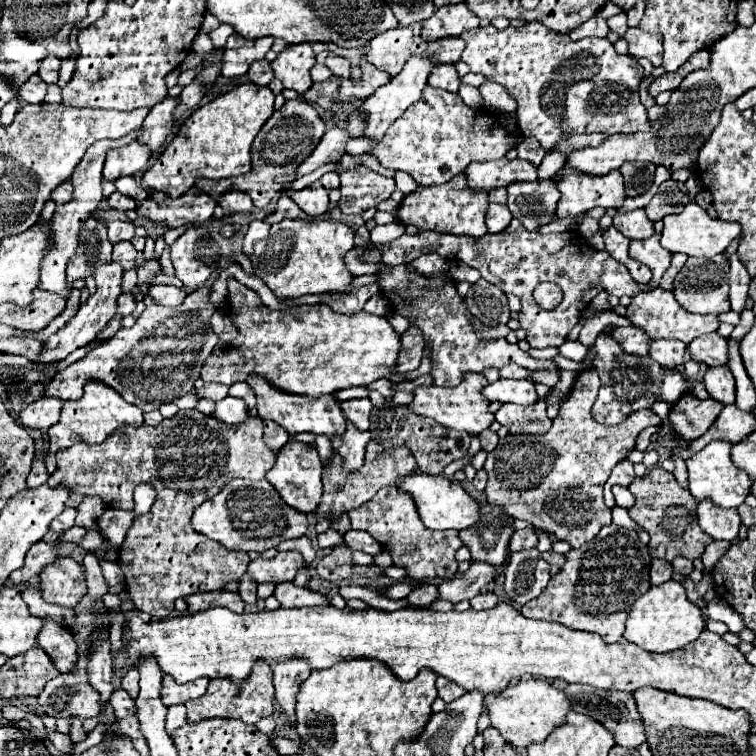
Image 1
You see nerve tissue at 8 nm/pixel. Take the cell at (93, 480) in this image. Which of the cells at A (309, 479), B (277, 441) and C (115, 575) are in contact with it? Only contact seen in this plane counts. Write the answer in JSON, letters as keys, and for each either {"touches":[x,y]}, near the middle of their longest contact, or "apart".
{"A":{"touches":[272,466]},"B":{"touches":[263,439]},"C":{"touches":[123,574]}}

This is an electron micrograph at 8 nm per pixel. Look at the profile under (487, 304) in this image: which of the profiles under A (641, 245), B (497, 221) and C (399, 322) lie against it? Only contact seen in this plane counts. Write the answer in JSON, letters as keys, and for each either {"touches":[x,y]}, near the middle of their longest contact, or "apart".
{"A":{"touches":[494,285]},"B":"apart","C":"apart"}

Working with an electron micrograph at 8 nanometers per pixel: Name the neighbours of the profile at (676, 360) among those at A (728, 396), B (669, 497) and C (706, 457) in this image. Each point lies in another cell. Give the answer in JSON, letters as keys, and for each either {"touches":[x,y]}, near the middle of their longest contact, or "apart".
{"A":"apart","B":"apart","C":"apart"}

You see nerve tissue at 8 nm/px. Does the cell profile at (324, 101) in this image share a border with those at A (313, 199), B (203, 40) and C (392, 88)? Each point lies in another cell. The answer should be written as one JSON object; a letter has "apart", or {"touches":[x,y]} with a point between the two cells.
{"A":"apart","B":"apart","C":{"touches":[379,87]}}

